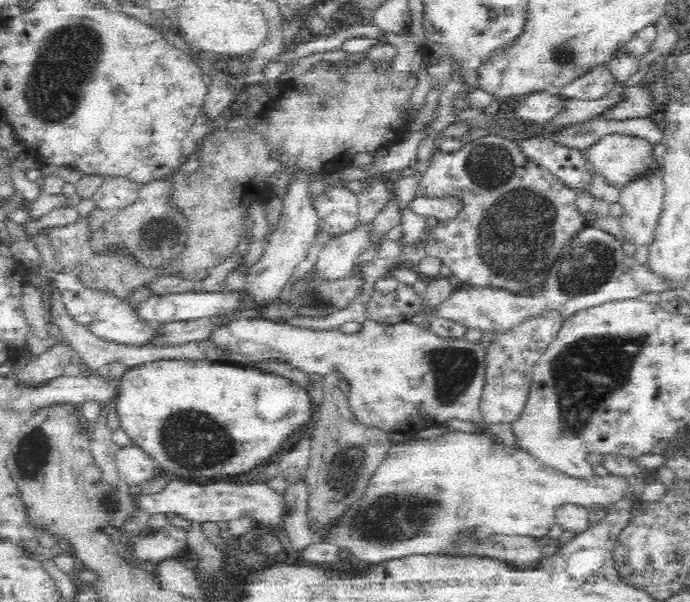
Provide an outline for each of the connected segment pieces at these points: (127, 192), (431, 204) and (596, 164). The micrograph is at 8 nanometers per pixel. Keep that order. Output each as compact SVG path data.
M105 178L104 183L93 194L93 200L100 210L123 209L130 206L139 195L140 186L129 179Z
M416 196L410 203L410 209L414 213L427 217L435 217L439 221L447 221L458 216L458 212L464 208L462 197L443 196L442 198L426 198Z
M611 135L600 140L594 147L586 151L589 162L593 168L604 176L606 181L616 188L624 188L636 180L642 179L649 175L656 175L663 171L662 161L659 162L654 155L653 146L648 142L636 137Z

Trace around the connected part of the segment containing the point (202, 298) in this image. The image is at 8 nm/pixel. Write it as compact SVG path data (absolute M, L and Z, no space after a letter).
M190 291L165 295L150 295L138 306L132 307L138 318L160 326L172 322L186 322L222 314L235 309L241 293Z

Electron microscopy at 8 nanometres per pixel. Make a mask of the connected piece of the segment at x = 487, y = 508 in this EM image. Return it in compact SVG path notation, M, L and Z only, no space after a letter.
M483 428L478 432L453 430L439 435L431 432L392 445L370 478L364 496L349 506L347 513L330 530L328 540L347 548L358 560L372 564L410 555L449 554L453 538L459 533L468 534L458 528L470 528L469 534L474 538L490 535L543 537L555 525L556 507L572 503L606 509L630 488L624 477L610 474L592 480L570 478L557 468L542 464L522 448L504 442L496 444L492 440L493 436Z

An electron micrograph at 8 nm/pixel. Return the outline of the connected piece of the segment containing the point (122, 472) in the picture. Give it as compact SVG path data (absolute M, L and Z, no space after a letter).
M132 442L128 446L119 447L115 457L118 476L125 488L140 486L143 481L160 474L159 468L146 451Z

